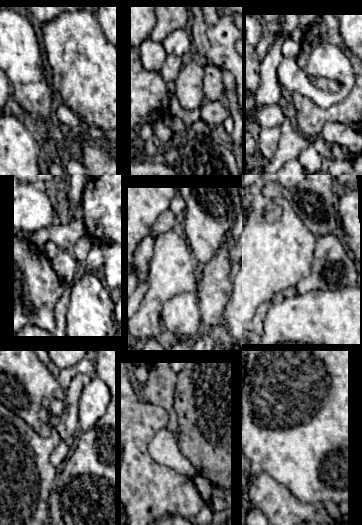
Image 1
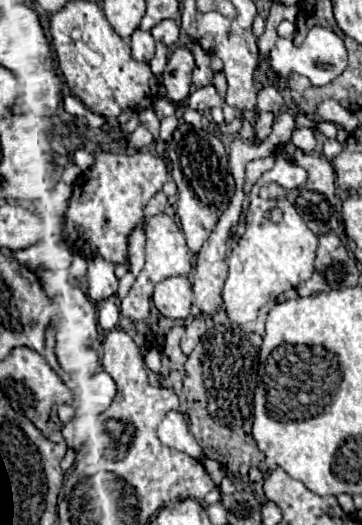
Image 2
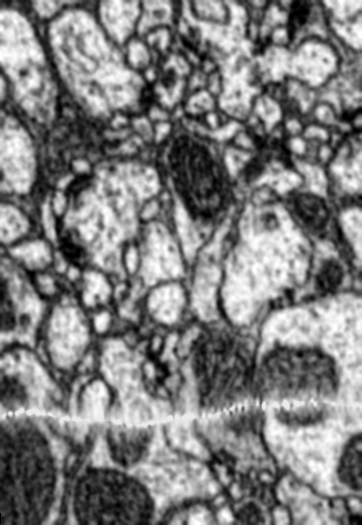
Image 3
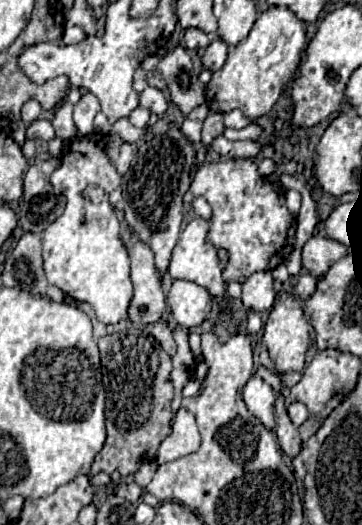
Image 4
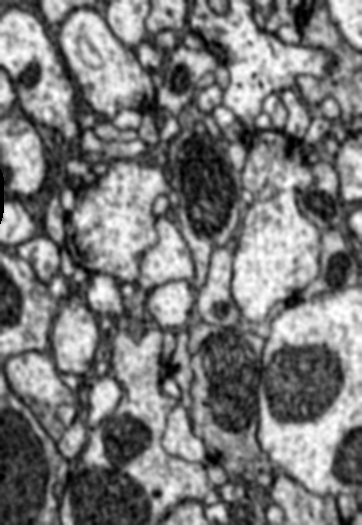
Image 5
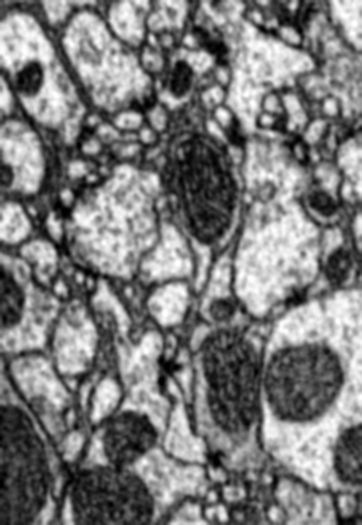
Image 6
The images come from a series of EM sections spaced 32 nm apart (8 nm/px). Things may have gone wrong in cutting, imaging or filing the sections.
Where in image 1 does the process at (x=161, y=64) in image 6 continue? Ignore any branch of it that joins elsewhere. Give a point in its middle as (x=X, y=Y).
(x=153, y=57)

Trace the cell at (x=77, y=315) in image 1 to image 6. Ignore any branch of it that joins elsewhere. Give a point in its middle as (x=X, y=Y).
(x=76, y=337)

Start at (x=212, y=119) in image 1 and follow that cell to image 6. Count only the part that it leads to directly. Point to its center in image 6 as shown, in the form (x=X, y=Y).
(x=215, y=95)

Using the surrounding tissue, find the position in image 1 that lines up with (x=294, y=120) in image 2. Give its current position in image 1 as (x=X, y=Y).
(x=299, y=140)

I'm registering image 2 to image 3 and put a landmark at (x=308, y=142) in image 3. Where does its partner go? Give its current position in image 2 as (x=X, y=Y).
(x=314, y=136)

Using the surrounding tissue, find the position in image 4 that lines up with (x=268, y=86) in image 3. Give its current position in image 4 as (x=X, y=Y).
(x=86, y=85)

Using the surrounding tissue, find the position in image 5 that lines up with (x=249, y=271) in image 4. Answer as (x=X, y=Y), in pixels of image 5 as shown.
(x=112, y=271)

